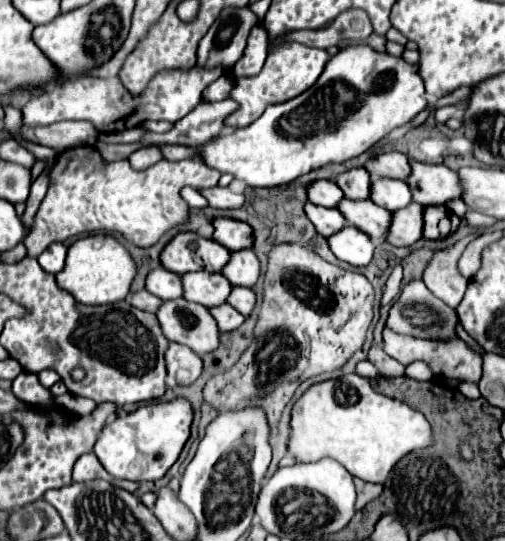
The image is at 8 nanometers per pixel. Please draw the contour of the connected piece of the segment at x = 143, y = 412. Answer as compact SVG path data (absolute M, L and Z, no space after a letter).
M176 398L172 402L156 402L140 406L136 412L108 422L94 446L94 454L112 478L120 480L160 480L178 460L182 446L190 436L192 408L188 400Z

